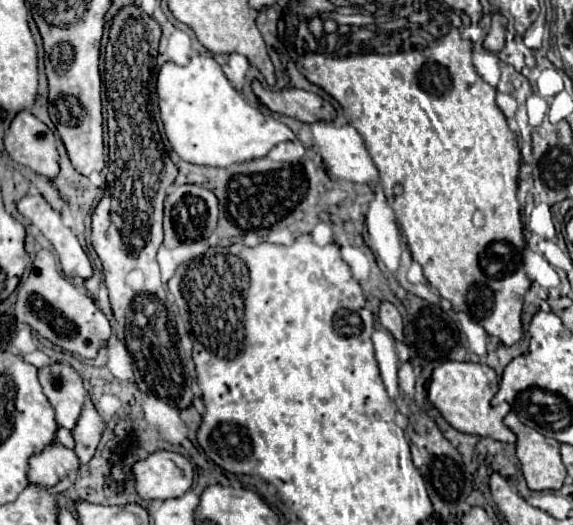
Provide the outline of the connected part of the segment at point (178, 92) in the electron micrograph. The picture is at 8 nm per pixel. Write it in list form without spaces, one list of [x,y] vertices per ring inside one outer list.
[[[192,56],[186,66],[174,62],[162,64],[156,92],[166,138],[174,152],[186,162],[200,166],[230,166],[234,162],[262,158],[276,144],[294,140],[286,124],[252,108],[232,88],[214,56]]]

